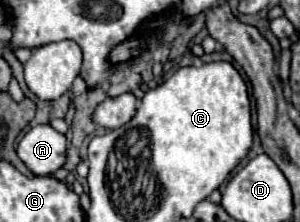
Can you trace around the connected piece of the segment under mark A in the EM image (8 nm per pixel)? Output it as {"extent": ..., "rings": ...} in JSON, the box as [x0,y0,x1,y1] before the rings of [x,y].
{"extent":[16,124,66,174],"rings":[[[40,124],[24,134],[16,152],[34,174],[54,174],[66,162],[66,136],[50,124]]]}

